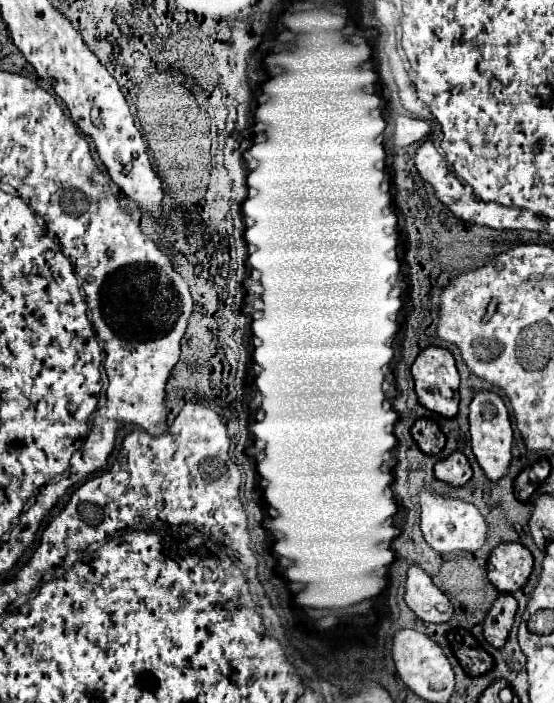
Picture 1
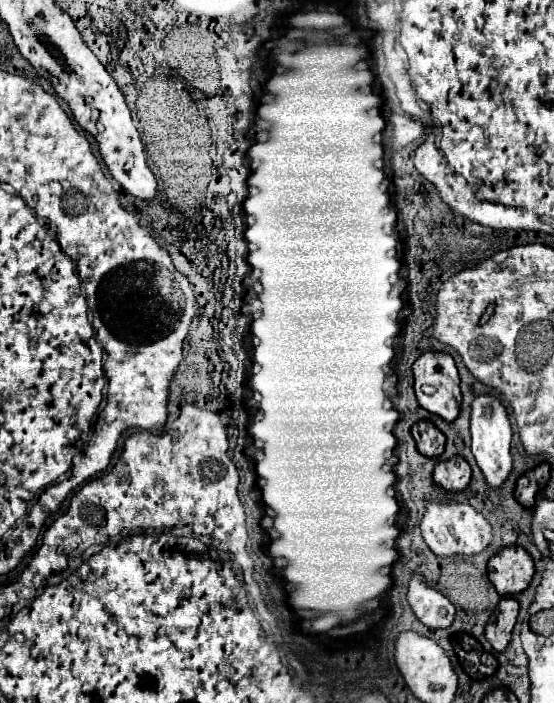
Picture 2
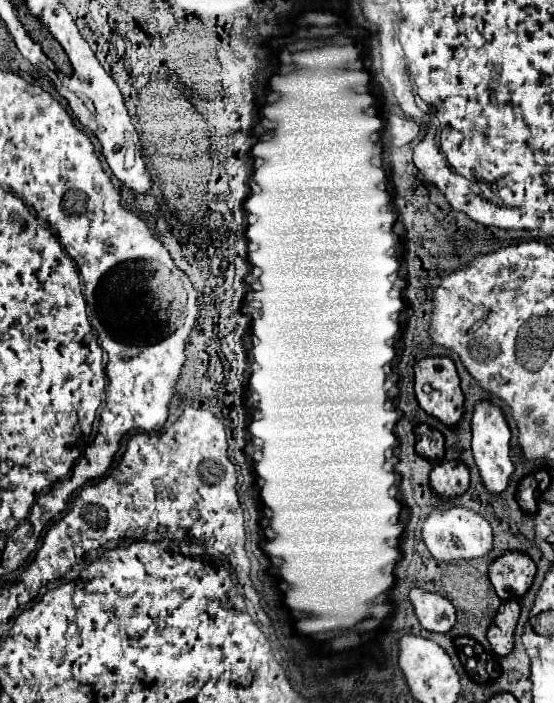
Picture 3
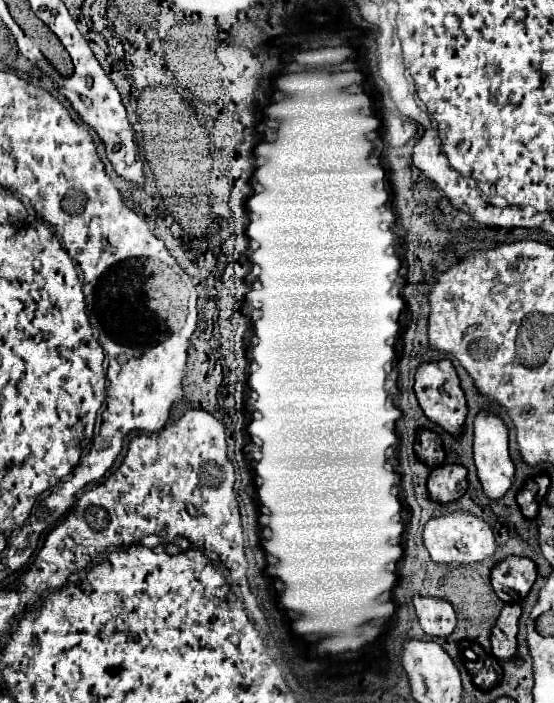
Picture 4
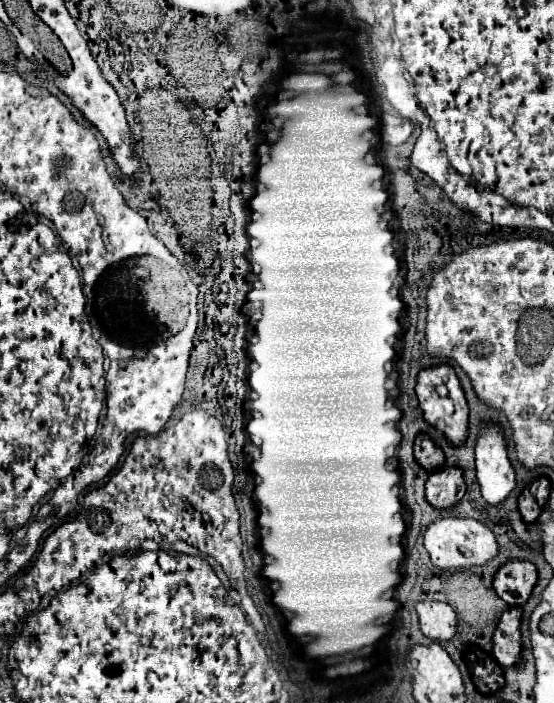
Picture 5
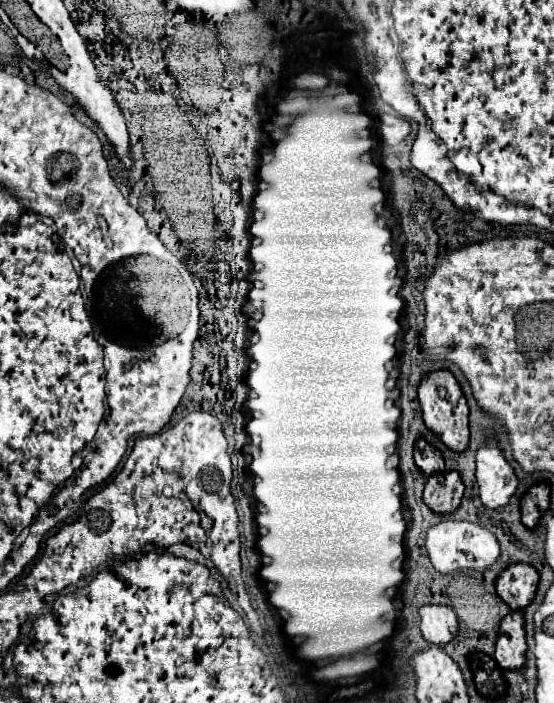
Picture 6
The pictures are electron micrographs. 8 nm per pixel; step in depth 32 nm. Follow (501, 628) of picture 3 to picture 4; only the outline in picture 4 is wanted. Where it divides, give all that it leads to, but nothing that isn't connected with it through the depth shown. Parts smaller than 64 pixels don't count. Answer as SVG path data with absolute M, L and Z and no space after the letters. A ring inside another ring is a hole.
M506 604L490 632L492 652L500 660L510 660L516 652L516 634L518 634L518 618L520 618L520 604Z

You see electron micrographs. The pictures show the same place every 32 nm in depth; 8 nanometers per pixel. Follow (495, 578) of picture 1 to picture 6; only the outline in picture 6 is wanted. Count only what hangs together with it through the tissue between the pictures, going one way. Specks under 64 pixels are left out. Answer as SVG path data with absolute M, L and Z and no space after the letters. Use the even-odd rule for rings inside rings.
M516 562L508 564L500 572L496 580L496 592L512 610L520 610L532 602L536 584L538 584L536 568L532 564Z

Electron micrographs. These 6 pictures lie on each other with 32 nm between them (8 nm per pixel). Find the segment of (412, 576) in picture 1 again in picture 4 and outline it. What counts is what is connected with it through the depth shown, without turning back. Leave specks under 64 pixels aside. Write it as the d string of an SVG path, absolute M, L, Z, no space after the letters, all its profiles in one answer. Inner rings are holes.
M412 596L416 616L420 620L420 626L430 636L450 636L452 628L456 626L456 612L450 602L440 600L436 596Z

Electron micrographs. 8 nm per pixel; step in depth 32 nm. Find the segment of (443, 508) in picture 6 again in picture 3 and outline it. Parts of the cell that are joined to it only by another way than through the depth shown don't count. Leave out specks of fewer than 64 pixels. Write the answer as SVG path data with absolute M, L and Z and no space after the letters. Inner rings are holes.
M462 460L440 462L430 474L432 490L440 496L458 496L464 494L470 484L470 468Z

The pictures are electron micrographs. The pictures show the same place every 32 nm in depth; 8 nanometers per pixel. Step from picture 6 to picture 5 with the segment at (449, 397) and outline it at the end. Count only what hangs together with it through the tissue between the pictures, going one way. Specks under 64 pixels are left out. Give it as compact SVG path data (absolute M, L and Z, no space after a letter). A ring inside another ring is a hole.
M440 364L440 366L430 366L430 368L420 370L418 380L416 380L416 396L418 396L426 422L442 430L452 444L464 442L466 426L468 426L468 404L460 388L460 380L456 378L456 372L450 364Z

